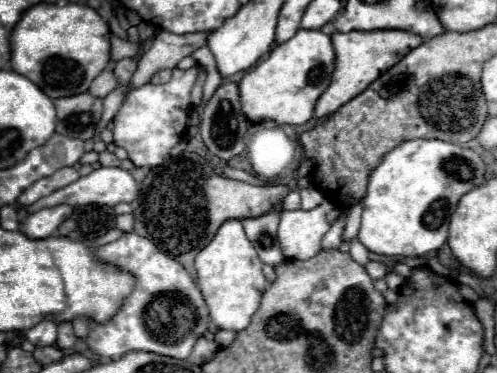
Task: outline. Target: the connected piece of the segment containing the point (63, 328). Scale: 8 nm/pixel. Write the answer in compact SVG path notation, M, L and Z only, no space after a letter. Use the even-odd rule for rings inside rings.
M60 322L58 324L58 342L56 342L58 348L68 350L74 346L74 342L76 342L76 336L72 332L72 322Z

